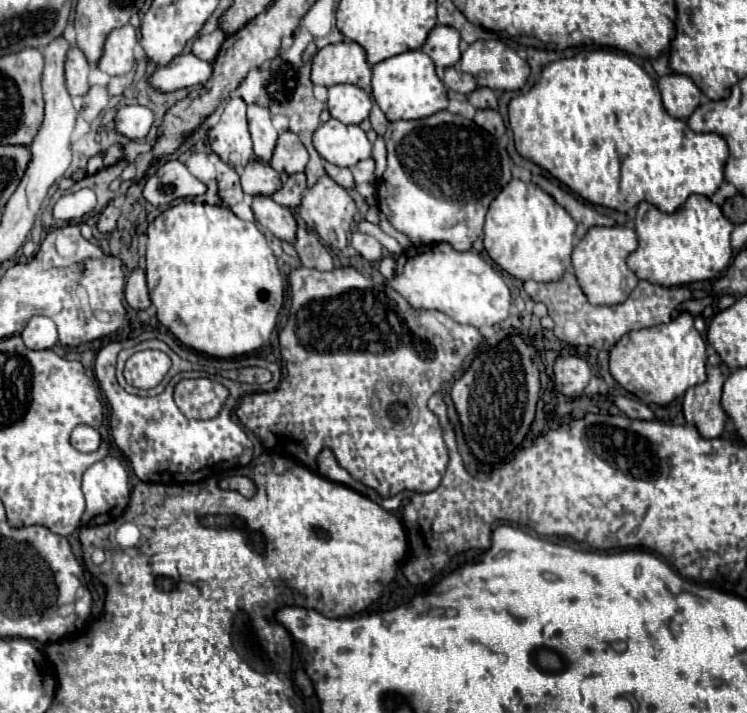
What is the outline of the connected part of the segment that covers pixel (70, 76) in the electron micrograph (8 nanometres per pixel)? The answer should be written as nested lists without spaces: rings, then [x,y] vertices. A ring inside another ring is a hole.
[[[72,45],[68,49],[68,59],[64,63],[64,77],[66,77],[66,89],[72,97],[80,97],[88,91],[88,71],[90,63],[86,61],[84,53]]]

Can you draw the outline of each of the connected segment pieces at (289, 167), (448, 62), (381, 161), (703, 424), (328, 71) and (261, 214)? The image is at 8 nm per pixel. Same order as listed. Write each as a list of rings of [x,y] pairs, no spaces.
[[[284,131],[278,135],[270,165],[280,173],[300,173],[308,163],[308,151],[300,143],[298,135],[292,131]]]
[[[436,25],[422,45],[422,51],[438,69],[452,67],[460,61],[460,33],[448,25]]]
[[[378,137],[374,141],[374,151],[372,153],[376,155],[376,177],[380,177],[386,169],[386,145],[384,145],[382,137]]]
[[[708,345],[708,361],[706,361],[708,379],[706,379],[706,383],[688,389],[688,395],[684,395],[684,399],[688,403],[688,409],[684,409],[684,417],[706,439],[718,437],[724,431],[726,421],[728,421],[728,415],[720,405],[722,385],[726,381],[722,369],[720,369],[720,363],[722,361],[720,361],[718,353]]]
[[[342,41],[322,47],[312,61],[312,83],[332,87],[352,83],[370,93],[371,69],[366,51],[354,41]]]
[[[254,195],[252,209],[254,209],[256,223],[270,229],[278,239],[288,243],[296,239],[296,219],[288,207],[278,205],[276,201],[272,201],[272,197]]]

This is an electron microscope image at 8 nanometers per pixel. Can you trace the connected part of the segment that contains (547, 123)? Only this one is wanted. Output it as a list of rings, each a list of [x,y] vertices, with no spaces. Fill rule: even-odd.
[[[596,49],[596,51],[588,51],[588,53],[580,53],[568,59],[558,59],[550,65],[544,67],[538,83],[528,91],[522,93],[518,97],[514,97],[508,105],[508,119],[510,119],[510,127],[514,133],[514,143],[516,149],[522,157],[538,163],[540,167],[544,167],[546,171],[550,171],[558,181],[562,181],[564,185],[568,185],[574,193],[578,193],[582,199],[594,203],[594,205],[604,205],[604,207],[612,207],[616,211],[628,211],[632,207],[636,207],[642,201],[652,203],[654,207],[658,207],[664,213],[672,213],[676,211],[692,193],[700,193],[706,197],[712,197],[716,193],[716,189],[722,185],[724,181],[724,165],[728,159],[728,145],[724,141],[724,137],[716,135],[716,133],[694,133],[686,121],[670,117],[662,105],[662,97],[656,89],[656,81],[640,67],[636,65],[628,55],[620,55],[614,51],[606,51],[606,49]]]

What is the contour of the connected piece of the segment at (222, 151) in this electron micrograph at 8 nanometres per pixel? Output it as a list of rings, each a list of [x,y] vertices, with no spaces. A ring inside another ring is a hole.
[[[232,97],[220,121],[208,131],[212,151],[230,167],[242,169],[252,157],[252,139],[246,125],[246,103],[240,97]]]

